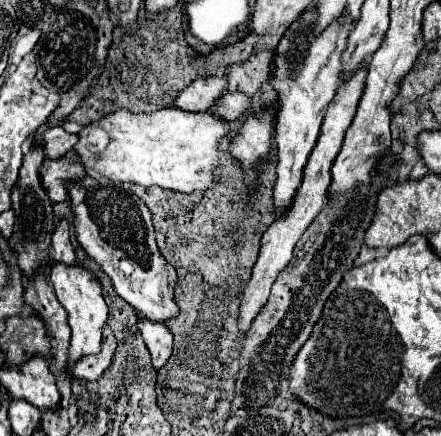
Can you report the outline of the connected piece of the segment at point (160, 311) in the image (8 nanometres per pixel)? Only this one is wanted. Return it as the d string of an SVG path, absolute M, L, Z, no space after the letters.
M93 176L71 182L69 198L75 212L75 232L79 244L97 264L101 264L105 274L111 278L115 292L147 318L139 320L139 328L151 352L155 370L163 368L173 352L173 334L163 322L179 314L179 306L175 302L177 272L165 262L155 244L149 208L135 194L125 192L119 184Z

